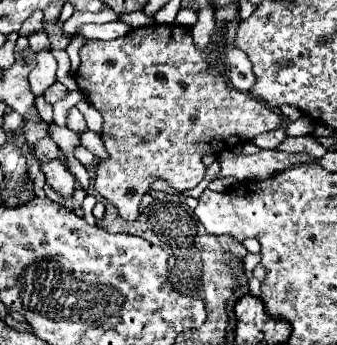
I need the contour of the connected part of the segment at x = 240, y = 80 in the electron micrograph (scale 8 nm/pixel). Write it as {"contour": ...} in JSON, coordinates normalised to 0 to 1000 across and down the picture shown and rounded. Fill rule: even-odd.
{"contour":[[[700,46],[688,64],[677,64],[665,75],[665,116],[671,116],[671,128],[665,128],[665,220],[700,261],[736,267],[754,249],[760,226],[748,214],[748,197],[742,197],[748,186],[742,186],[736,162],[694,133],[706,64],[718,64],[712,46]]]}

